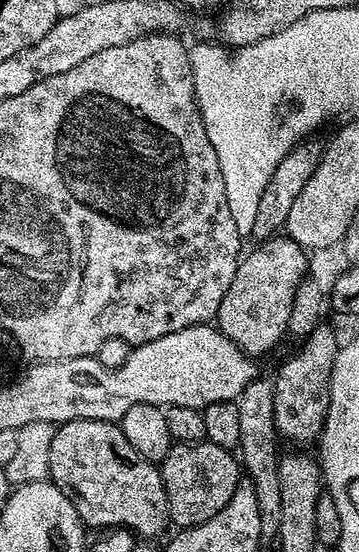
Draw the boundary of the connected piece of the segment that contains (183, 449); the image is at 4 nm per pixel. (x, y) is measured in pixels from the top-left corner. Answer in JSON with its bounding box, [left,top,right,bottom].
[159,440,243,530]

